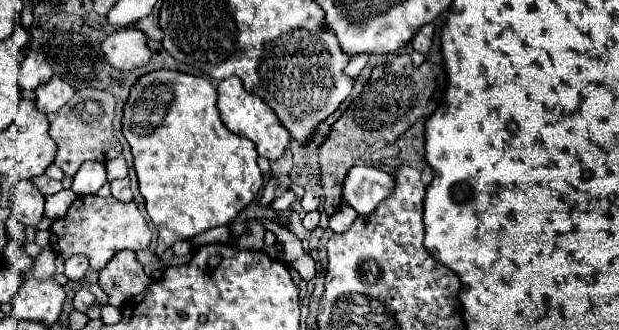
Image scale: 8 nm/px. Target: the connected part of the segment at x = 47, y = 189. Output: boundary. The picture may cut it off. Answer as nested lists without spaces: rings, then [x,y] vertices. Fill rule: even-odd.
[[[41,174],[41,176],[35,176],[35,178],[31,178],[31,182],[41,190],[41,194],[45,194],[45,196],[49,196],[49,194],[55,194],[55,192],[59,192],[63,186],[61,186],[61,182],[55,182],[55,180],[51,180],[47,174]]]

